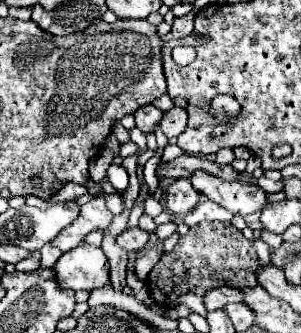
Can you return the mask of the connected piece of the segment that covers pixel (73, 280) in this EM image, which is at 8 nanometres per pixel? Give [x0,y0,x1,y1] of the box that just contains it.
[54,245,110,291]

